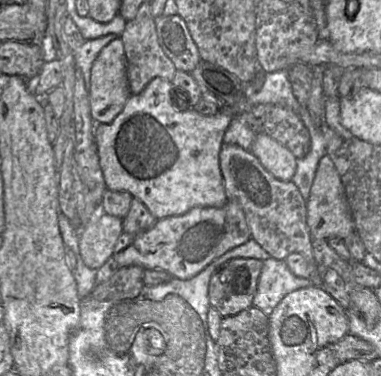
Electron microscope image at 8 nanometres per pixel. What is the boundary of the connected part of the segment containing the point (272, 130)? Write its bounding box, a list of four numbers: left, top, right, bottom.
[252,104,310,158]

